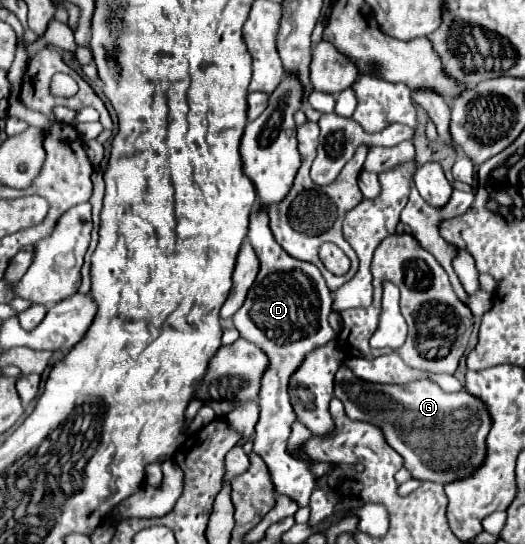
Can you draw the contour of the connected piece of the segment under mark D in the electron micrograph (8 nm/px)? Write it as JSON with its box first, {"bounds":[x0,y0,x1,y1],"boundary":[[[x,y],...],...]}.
{"bounds":[233,206,335,506],"boundary":[[[261,206],[253,208],[247,238],[257,250],[257,256],[261,260],[261,270],[247,294],[245,304],[235,312],[233,324],[239,330],[241,338],[261,346],[261,350],[265,350],[265,354],[269,356],[269,370],[267,374],[263,374],[261,382],[261,398],[259,398],[261,412],[259,412],[259,422],[255,426],[253,450],[257,450],[257,454],[265,460],[275,490],[279,494],[293,498],[299,506],[307,506],[317,478],[311,474],[305,462],[295,460],[287,452],[291,424],[297,420],[289,400],[289,378],[301,366],[301,362],[311,350],[325,346],[335,338],[335,332],[327,320],[333,296],[325,284],[325,278],[313,264],[295,260],[281,246],[277,246],[269,228],[269,216],[265,208]]]}

